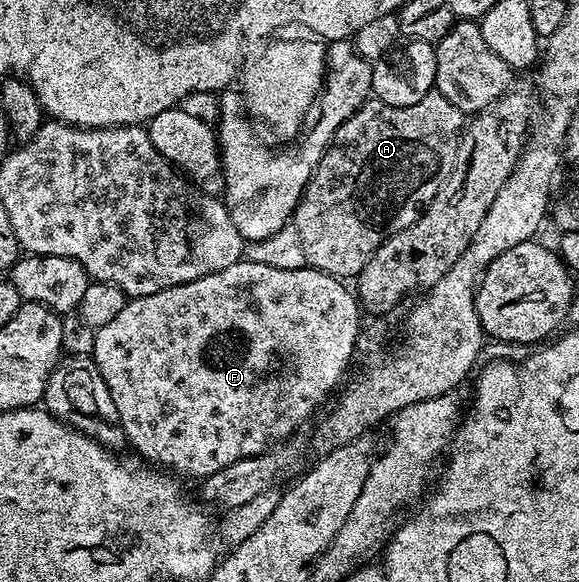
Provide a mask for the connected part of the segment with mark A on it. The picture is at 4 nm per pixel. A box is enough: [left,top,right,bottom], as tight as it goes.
[291,92,466,280]

